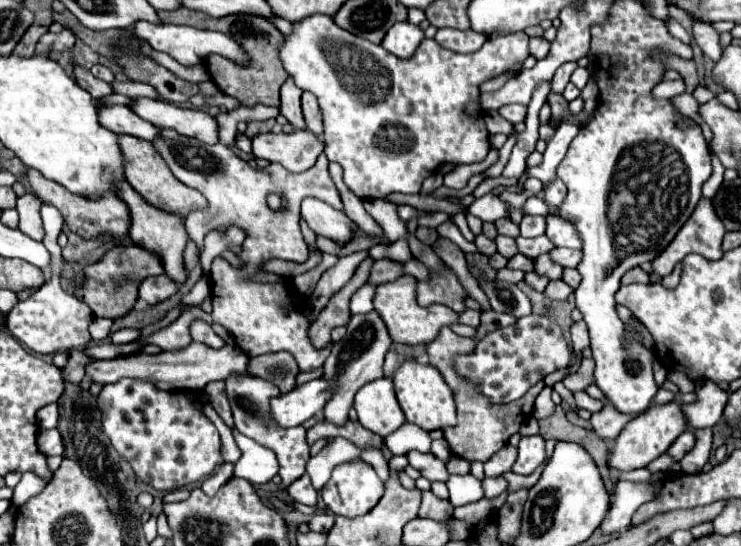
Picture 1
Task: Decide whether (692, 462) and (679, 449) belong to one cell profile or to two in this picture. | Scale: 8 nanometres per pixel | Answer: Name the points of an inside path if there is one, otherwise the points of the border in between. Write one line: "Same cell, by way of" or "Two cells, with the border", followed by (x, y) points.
Two cells, with the border (679, 462), (694, 447), (696, 441), (694, 430)

